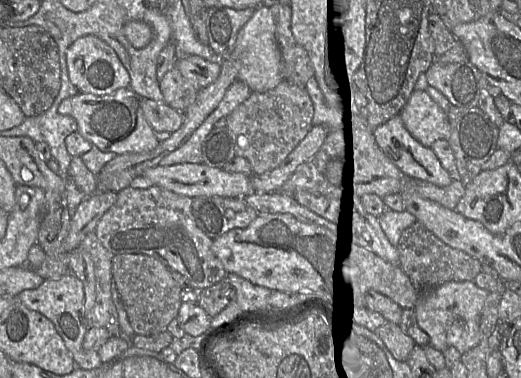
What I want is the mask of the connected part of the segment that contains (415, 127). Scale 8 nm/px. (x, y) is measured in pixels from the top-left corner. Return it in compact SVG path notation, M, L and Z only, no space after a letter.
M415 89L399 116L411 135L424 146L431 147L436 140L448 140L450 136L446 112L426 90Z

